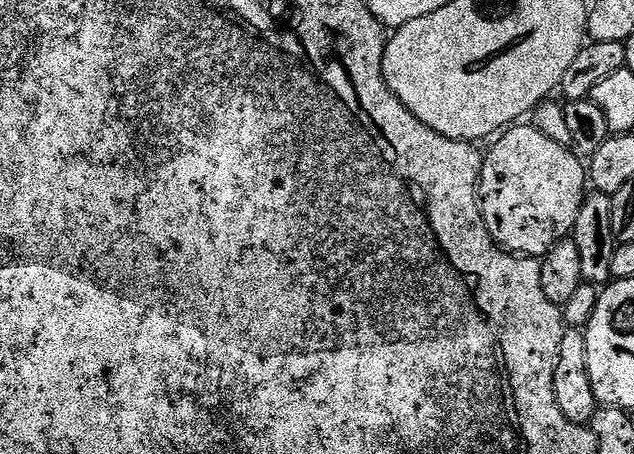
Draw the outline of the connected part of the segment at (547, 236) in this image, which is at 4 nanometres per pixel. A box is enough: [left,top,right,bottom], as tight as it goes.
[480,123,586,258]

